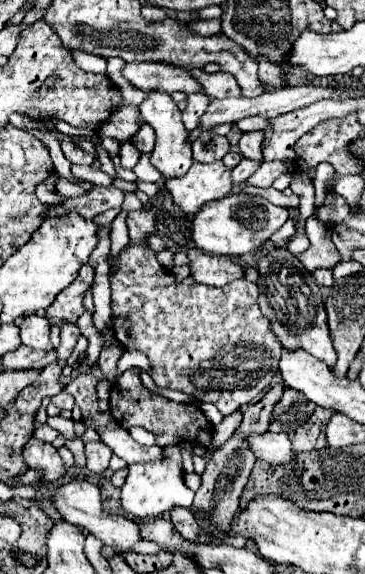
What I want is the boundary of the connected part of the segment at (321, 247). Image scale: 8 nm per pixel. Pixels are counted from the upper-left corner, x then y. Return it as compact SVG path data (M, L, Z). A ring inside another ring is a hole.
M309 216L305 230L307 230L311 246L307 252L299 254L303 266L309 272L313 272L317 268L333 268L341 260L341 256L331 240L331 228L323 228L323 224L319 224L319 220L315 220L315 216Z

